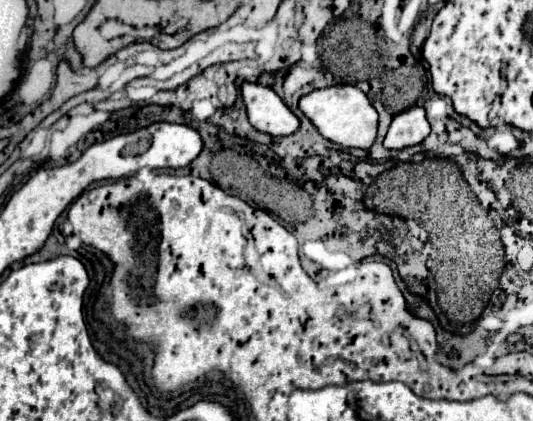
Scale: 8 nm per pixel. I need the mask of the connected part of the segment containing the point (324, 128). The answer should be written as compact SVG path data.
M334 85L326 89L316 89L300 99L302 113L314 123L314 127L322 133L322 137L342 145L342 147L358 147L358 149L370 149L370 145L376 139L376 127L378 127L378 113L372 107L366 93L362 93L354 85Z

